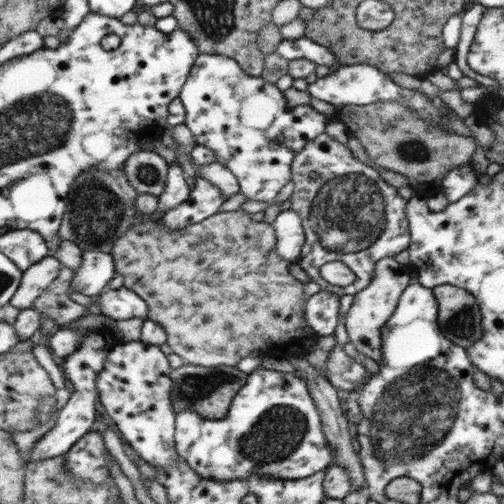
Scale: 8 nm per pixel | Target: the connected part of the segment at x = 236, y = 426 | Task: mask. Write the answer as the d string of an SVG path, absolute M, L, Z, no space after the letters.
M259 366L250 373L244 386L234 395L230 408L222 420L202 418L184 410L175 416L175 450L200 478L222 480L248 480L248 478L274 478L294 480L306 478L331 466L334 451L330 450L322 430L320 413L308 391L306 381L294 373L268 370Z

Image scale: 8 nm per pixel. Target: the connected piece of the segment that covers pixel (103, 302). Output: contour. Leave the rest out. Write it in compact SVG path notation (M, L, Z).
M124 286L114 290L110 288L100 294L99 305L101 314L114 320L138 317L145 321L150 318L147 303L139 294Z

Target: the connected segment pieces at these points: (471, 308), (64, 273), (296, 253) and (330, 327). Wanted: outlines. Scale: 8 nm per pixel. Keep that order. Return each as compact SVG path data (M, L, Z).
M454 285L432 289L438 306L438 326L450 342L465 349L482 338L482 314L472 293Z
M62 266L60 274L33 303L33 307L38 313L45 314L59 326L84 317L88 312L86 307L75 302L67 292L74 273L70 267Z
M294 210L280 212L271 226L276 234L278 255L290 262L299 260L306 241L300 215Z
M319 291L306 302L306 321L319 336L330 336L338 326L340 297L336 293Z

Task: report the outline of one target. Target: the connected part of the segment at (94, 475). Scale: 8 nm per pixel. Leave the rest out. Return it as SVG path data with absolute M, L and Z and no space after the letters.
M88 432L80 441L66 453L63 470L68 471L72 477L86 479L94 484L100 484L110 475L111 463L116 458L110 456L105 448L102 434Z

